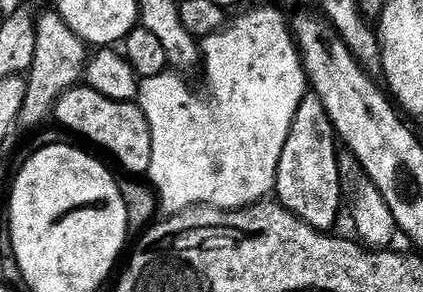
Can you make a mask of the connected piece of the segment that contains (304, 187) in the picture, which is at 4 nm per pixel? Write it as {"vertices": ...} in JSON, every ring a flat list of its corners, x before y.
{"vertices":[[319,102,301,105,281,156,274,191,289,213,301,216,321,230,340,216,340,156,336,153,336,144,338,148,338,135,324,105]]}

